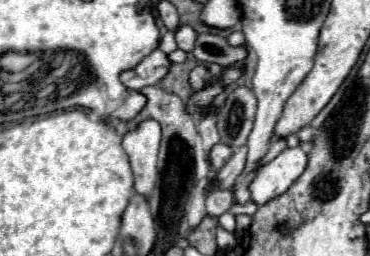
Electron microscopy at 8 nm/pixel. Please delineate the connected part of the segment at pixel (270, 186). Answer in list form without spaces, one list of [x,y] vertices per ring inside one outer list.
[[[285,148],[277,158],[273,158],[269,164],[261,166],[255,180],[251,182],[251,198],[257,206],[281,196],[305,170],[307,166],[307,150],[297,148]]]

